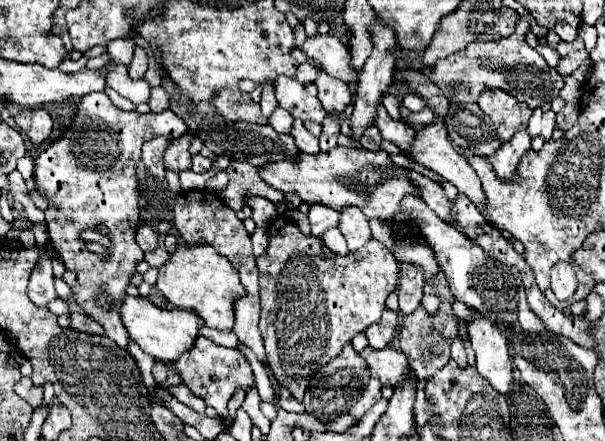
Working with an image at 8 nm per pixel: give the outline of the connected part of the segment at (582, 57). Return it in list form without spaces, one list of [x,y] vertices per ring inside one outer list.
[[[573,50],[571,54],[567,54],[561,62],[559,62],[559,70],[561,74],[571,74],[575,68],[579,68],[585,60],[589,58],[589,50]]]

